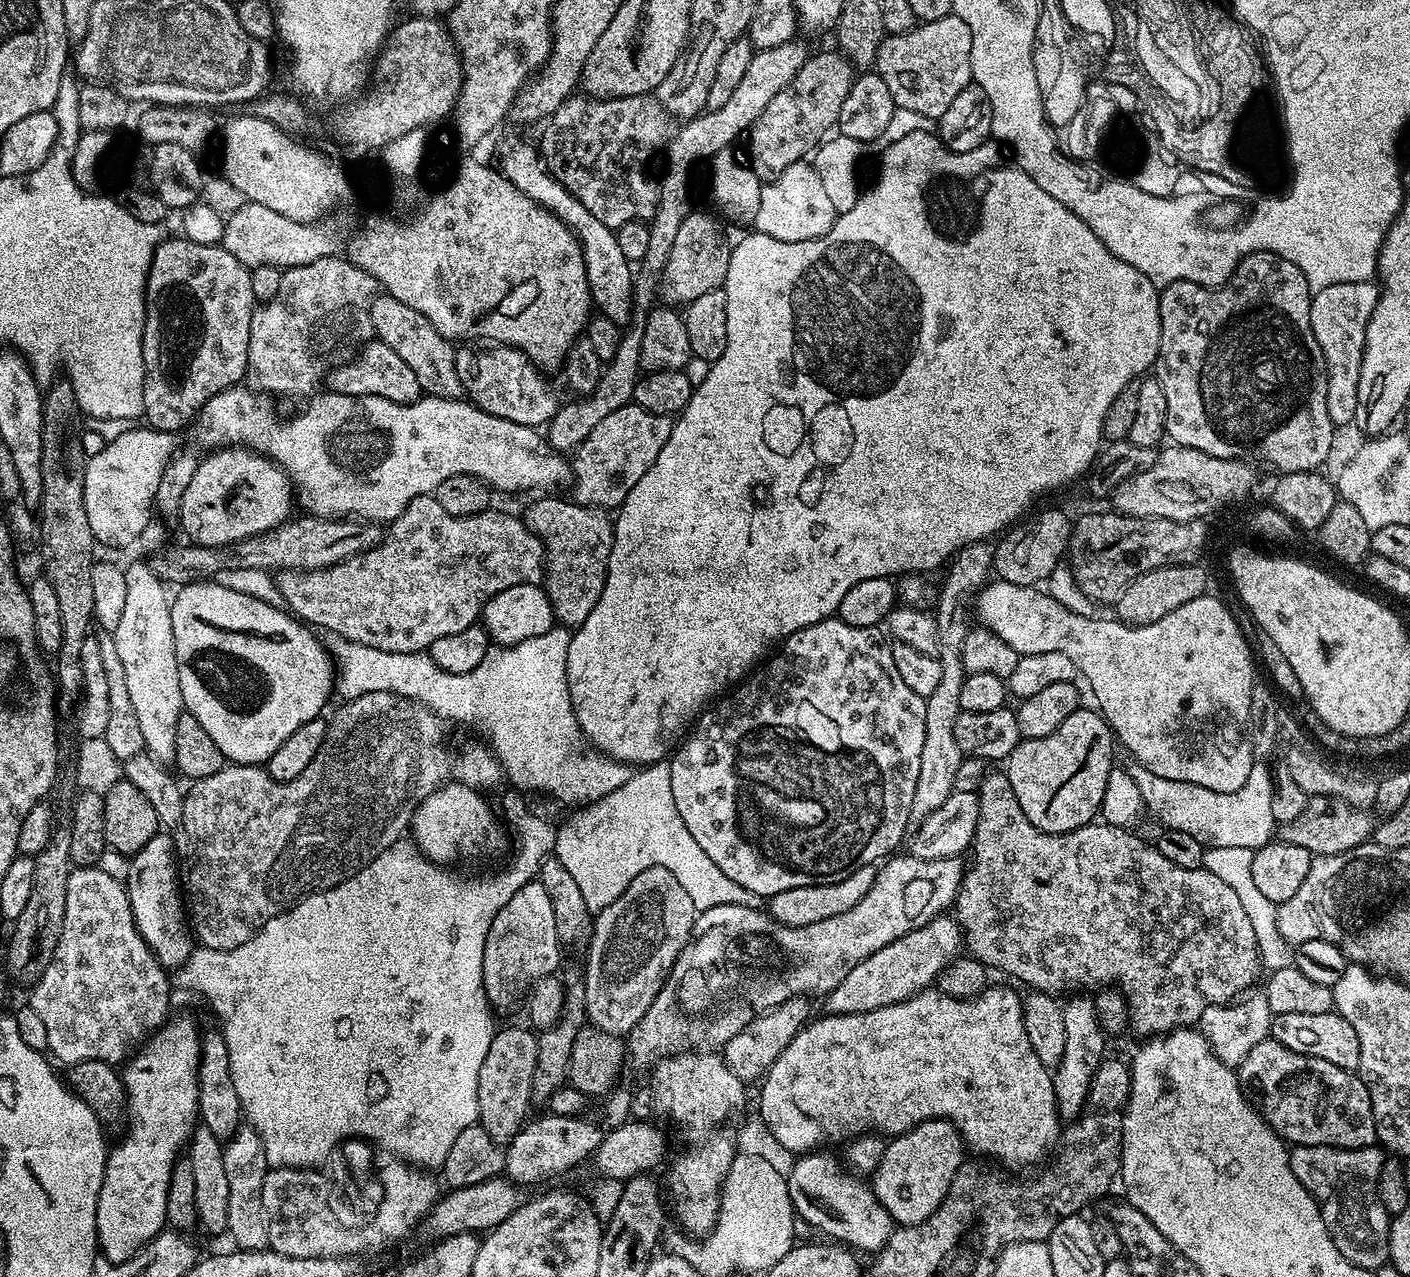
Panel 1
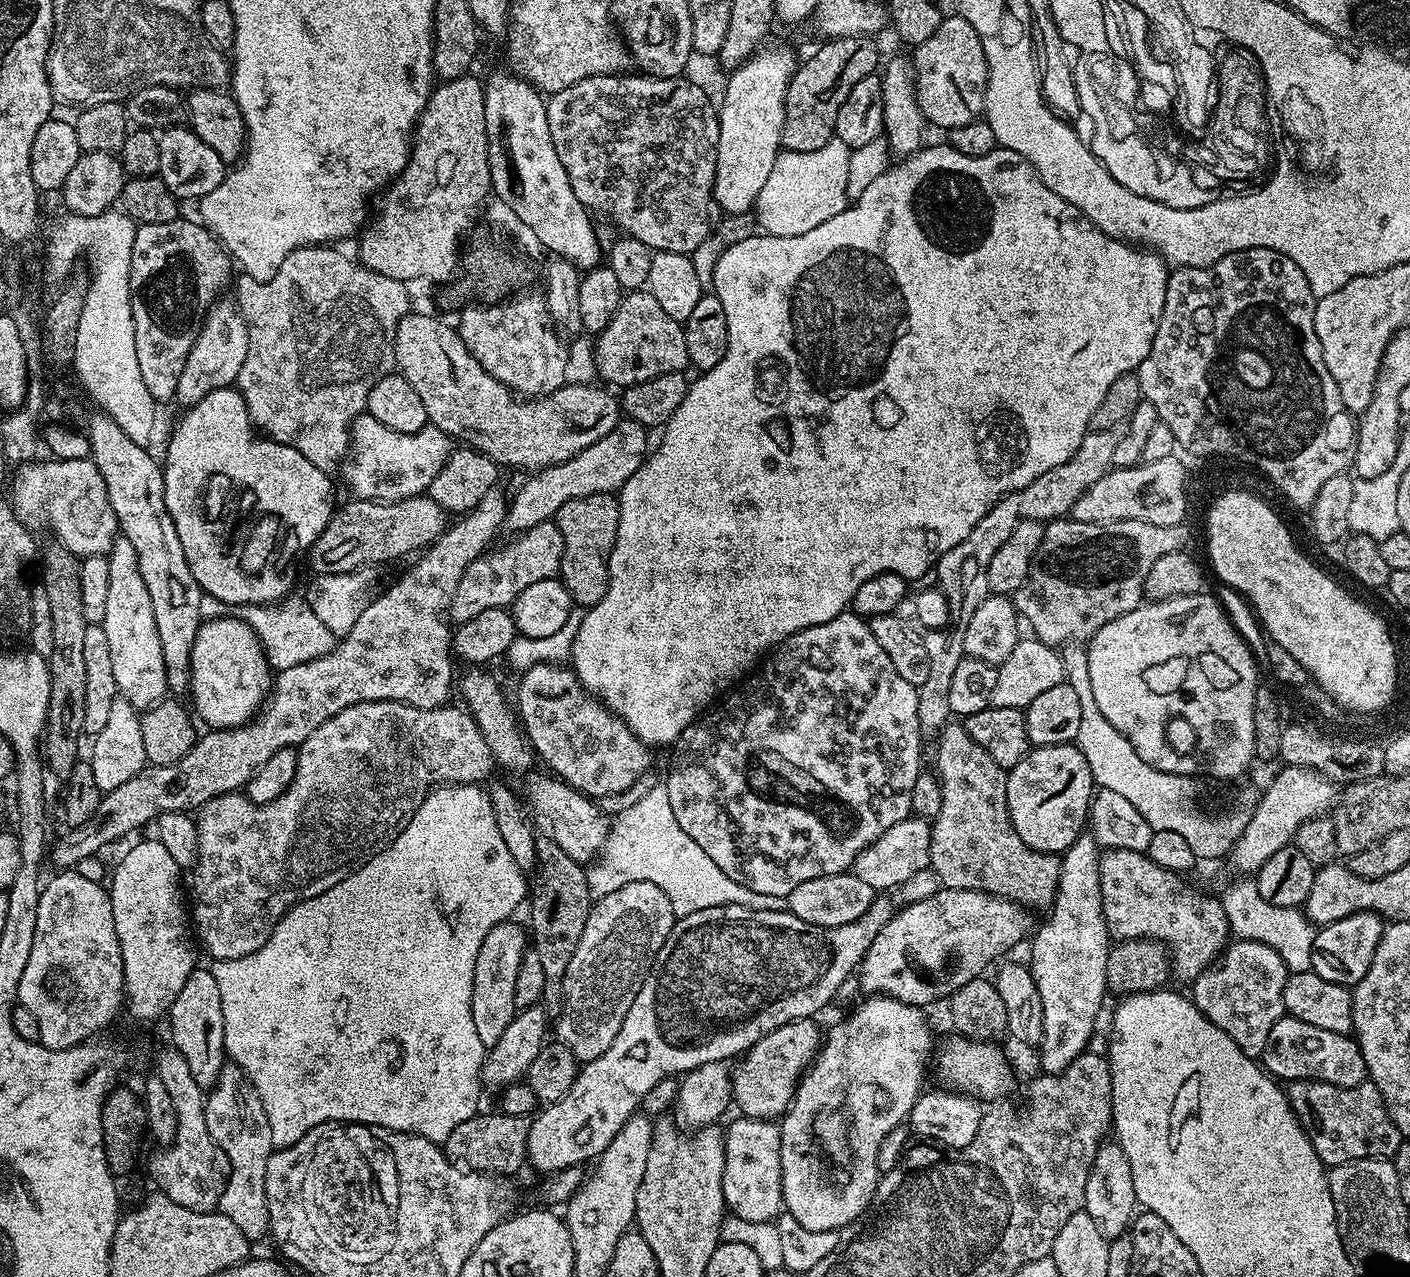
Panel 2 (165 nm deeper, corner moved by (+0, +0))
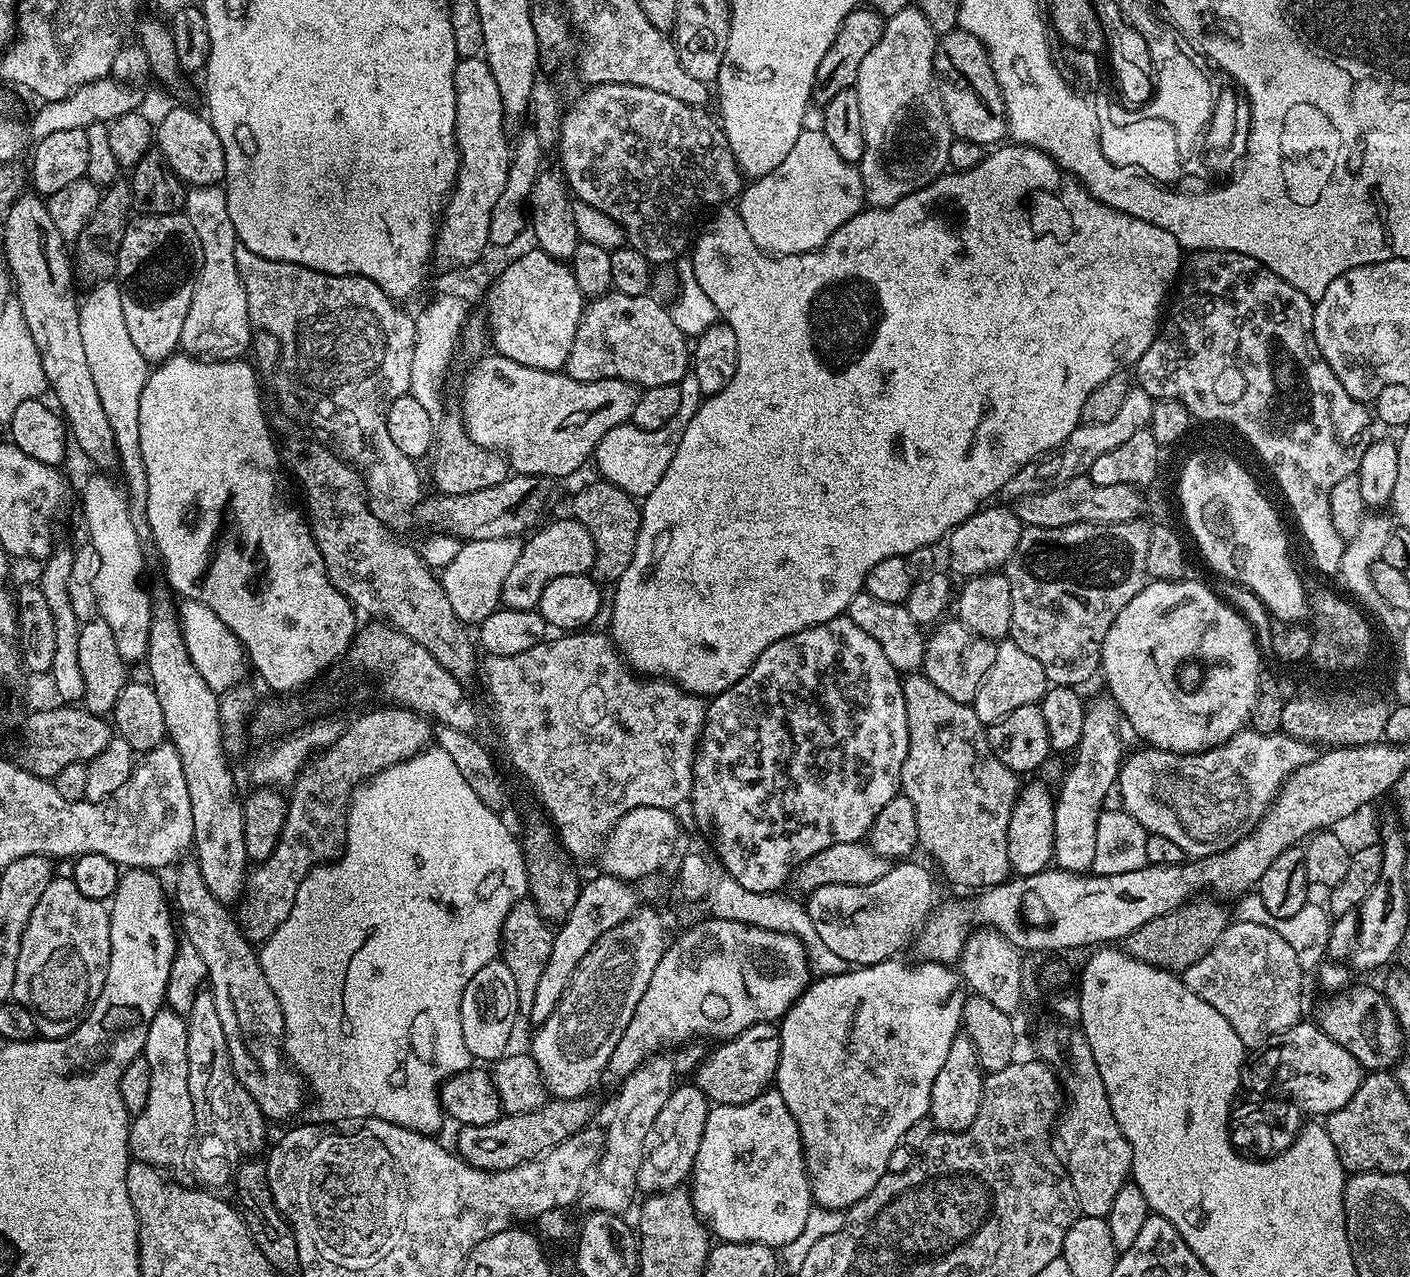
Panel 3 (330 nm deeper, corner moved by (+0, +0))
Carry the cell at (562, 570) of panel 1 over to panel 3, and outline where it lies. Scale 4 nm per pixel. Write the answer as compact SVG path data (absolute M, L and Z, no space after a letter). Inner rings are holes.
M596 478L593 484L577 490L572 500L571 515L582 526L586 526L586 530L590 530L590 538L594 540L596 557L591 575L597 581L608 586L615 585L616 580L622 578L622 570L630 566L640 529L640 510L641 505L633 497L603 478Z

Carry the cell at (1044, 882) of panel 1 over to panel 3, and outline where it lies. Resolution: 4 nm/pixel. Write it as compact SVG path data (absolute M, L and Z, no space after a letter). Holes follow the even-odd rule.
M908 674L902 680L904 686L904 697L906 698L906 722L908 723L908 749L906 750L906 762L902 762L902 774L900 775L900 788L903 795L912 799L912 805L916 807L916 821L918 822L918 844L922 849L925 848L930 855L936 859L938 867L944 871L944 876L952 884L961 884L964 888L976 888L972 890L983 890L991 888L994 884L1003 884L1009 879L1010 869L1008 867L1008 855L1006 854L1006 834L1010 826L1012 817L1012 808L1016 804L1018 795L1017 773L999 761L991 749L990 742L987 740L986 726L978 718L978 714L972 709L971 704L954 702L947 694L942 694L934 682L930 682L922 674Z

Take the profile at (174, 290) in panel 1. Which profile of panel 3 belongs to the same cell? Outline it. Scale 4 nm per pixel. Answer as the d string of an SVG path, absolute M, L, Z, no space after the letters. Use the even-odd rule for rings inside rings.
M180 212L161 216L140 214L129 219L118 250L115 279L128 280L120 294L122 318L126 318L130 342L134 342L138 354L149 365L163 364L180 348L182 322L186 322L186 310L190 310L201 258L198 234L194 234L194 226Z

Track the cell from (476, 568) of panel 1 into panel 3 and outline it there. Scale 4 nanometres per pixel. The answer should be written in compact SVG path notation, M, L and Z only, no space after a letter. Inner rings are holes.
M574 518L567 519L552 521L549 519L524 540L524 548L518 554L518 562L514 562L502 586L500 603L503 607L533 610L539 605L542 590L546 590L546 586L554 582L554 578L591 573L596 551L594 540L590 538L590 530L586 530L586 526L582 526Z

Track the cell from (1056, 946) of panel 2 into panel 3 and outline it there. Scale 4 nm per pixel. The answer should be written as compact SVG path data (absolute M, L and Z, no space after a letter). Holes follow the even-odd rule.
M1103 694L1104 696L1096 696L1093 700L1089 699L1086 704L1086 723L1082 726L1082 738L1078 742L1078 746L1074 749L1074 757L1076 756L1076 761L1068 768L1068 773L1064 776L1064 781L1060 784L1060 792L1055 793L1054 799L1056 802L1056 810L1054 812L1054 854L1052 855L1055 867L1064 869L1065 872L1079 872L1081 874L1087 873L1092 867L1094 862L1094 845L1098 843L1098 818L1101 812L1105 811L1106 804L1104 804L1104 799L1108 796L1108 791L1115 789L1117 787L1120 778L1120 765L1125 759L1126 751L1120 745L1120 724L1122 728L1122 717L1120 714L1120 708L1117 706L1116 701L1112 699L1111 695Z

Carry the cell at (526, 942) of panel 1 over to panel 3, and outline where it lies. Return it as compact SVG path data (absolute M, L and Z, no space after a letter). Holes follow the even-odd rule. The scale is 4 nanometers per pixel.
M497 958L486 962L486 966L482 966L482 970L478 970L478 974L474 974L474 978L470 978L470 982L462 994L460 1013L462 1014L462 1038L466 1038L466 1046L470 1050L470 1054L477 1061L495 1062L501 1060L509 1051L508 1043L512 1040L512 1031L516 1028L516 1016L518 1017L514 977L511 976L510 970L506 970L503 960Z

